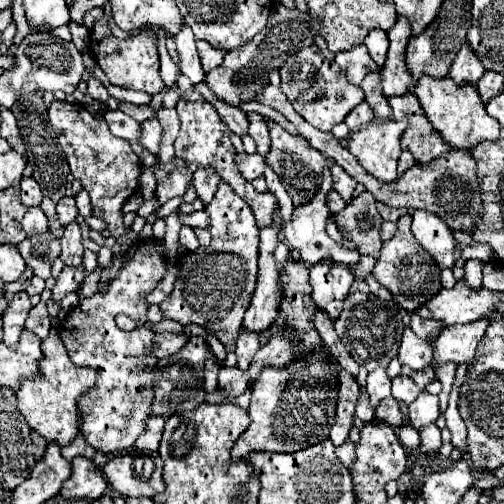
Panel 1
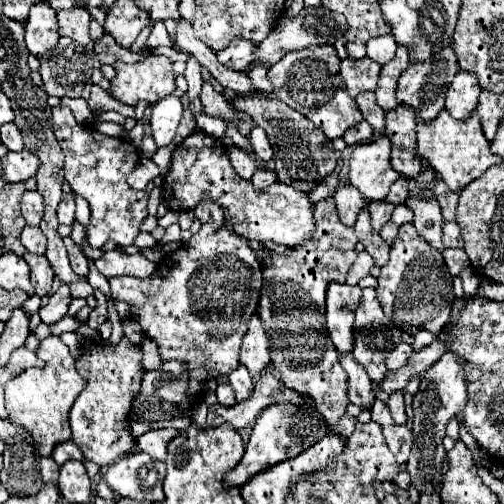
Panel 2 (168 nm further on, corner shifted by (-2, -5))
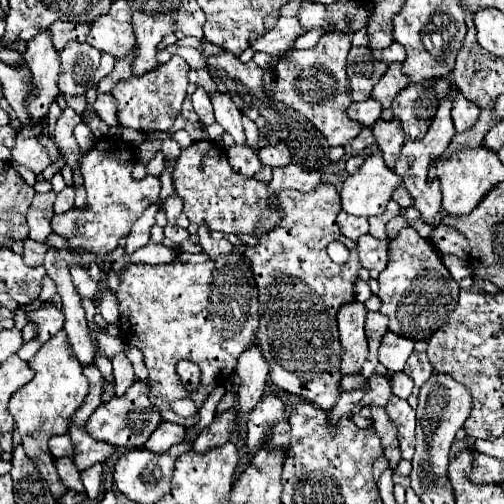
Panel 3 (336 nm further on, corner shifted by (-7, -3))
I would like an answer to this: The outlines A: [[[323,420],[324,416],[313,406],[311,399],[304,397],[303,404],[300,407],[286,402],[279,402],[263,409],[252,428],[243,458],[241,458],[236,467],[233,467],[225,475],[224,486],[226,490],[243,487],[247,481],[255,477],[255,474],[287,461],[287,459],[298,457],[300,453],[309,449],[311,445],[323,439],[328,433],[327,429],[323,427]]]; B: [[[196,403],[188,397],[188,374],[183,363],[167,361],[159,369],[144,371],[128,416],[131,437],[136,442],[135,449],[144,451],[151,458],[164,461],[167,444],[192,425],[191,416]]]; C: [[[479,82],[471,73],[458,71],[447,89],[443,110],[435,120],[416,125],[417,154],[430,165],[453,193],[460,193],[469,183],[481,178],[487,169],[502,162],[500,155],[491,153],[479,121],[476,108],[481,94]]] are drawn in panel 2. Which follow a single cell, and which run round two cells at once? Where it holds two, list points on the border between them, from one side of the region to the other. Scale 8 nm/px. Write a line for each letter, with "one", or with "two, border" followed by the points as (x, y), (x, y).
A: one
B: two, border (179, 432), (171, 427), (156, 428), (141, 434), (136, 441)
C: two, border (444, 107), (458, 120), (462, 120), (475, 112)

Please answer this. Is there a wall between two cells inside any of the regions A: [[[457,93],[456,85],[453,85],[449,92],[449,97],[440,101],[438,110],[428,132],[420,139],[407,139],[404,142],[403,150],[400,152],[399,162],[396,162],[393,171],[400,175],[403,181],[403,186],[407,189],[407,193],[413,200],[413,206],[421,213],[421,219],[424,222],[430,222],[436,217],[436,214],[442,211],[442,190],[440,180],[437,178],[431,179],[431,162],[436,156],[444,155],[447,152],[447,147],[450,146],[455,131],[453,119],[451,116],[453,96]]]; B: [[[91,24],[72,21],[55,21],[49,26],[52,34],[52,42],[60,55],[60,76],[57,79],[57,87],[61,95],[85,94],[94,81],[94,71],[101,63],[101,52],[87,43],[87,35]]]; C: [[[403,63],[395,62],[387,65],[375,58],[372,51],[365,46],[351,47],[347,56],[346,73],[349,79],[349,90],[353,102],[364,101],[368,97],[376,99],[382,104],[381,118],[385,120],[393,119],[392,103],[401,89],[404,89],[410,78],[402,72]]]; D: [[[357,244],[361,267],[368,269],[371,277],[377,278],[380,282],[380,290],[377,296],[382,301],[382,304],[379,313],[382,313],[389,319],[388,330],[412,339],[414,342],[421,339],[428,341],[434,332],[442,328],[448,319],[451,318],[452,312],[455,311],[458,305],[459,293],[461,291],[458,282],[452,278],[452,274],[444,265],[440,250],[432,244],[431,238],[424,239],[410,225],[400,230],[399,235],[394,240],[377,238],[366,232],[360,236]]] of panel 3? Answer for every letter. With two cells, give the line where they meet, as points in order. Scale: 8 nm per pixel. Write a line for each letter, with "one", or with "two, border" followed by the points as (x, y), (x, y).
A: one
B: two, border (86, 42), (70, 40), (58, 51)
C: two, border (387, 66), (372, 88), (371, 96)
D: two, border (389, 240), (387, 262), (377, 277)

